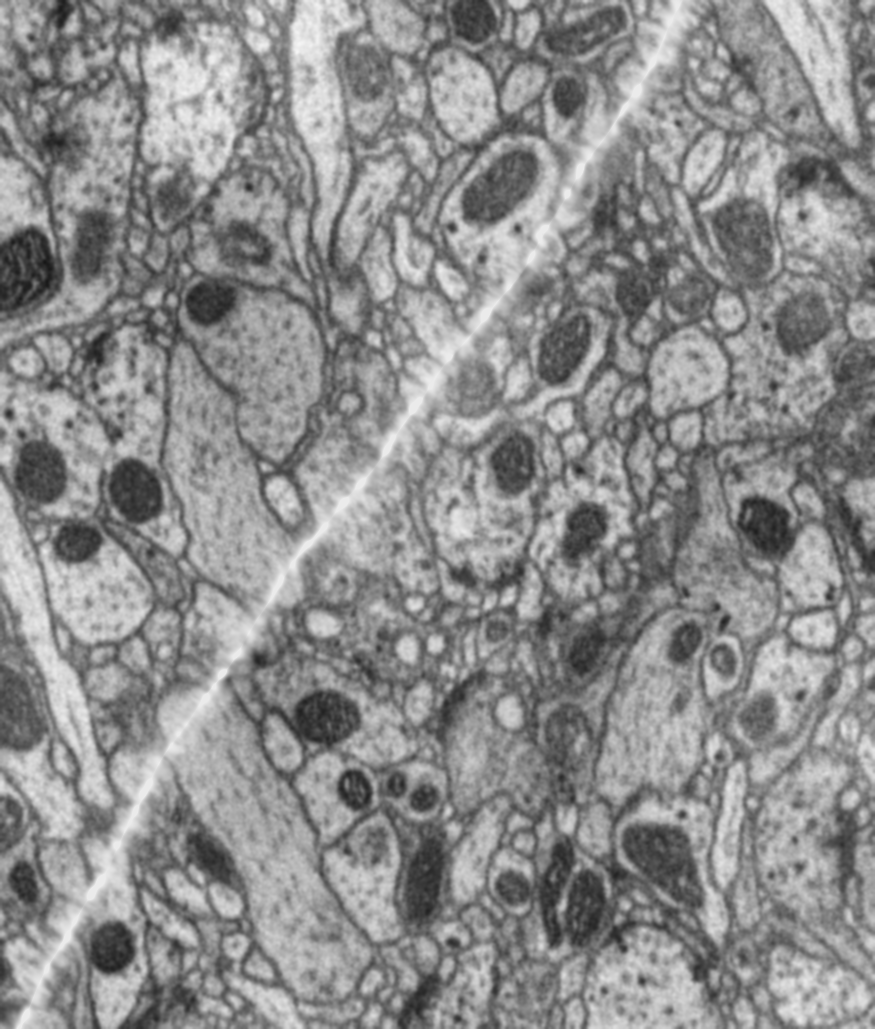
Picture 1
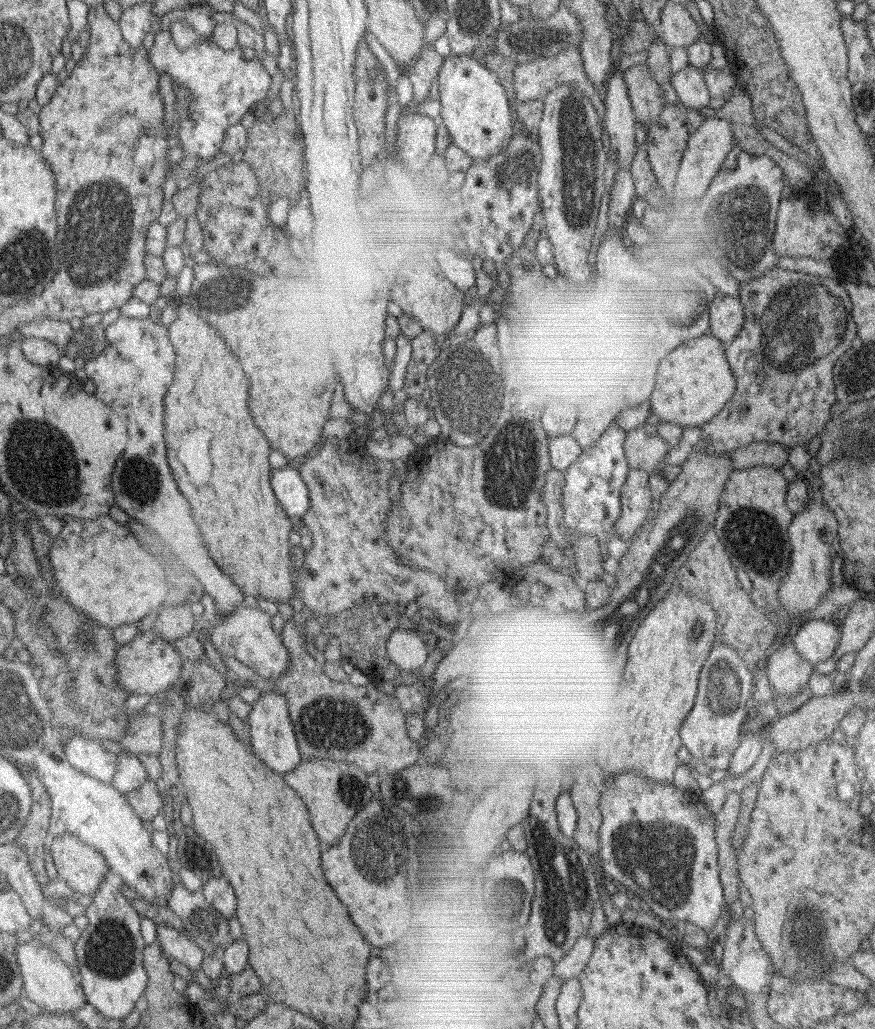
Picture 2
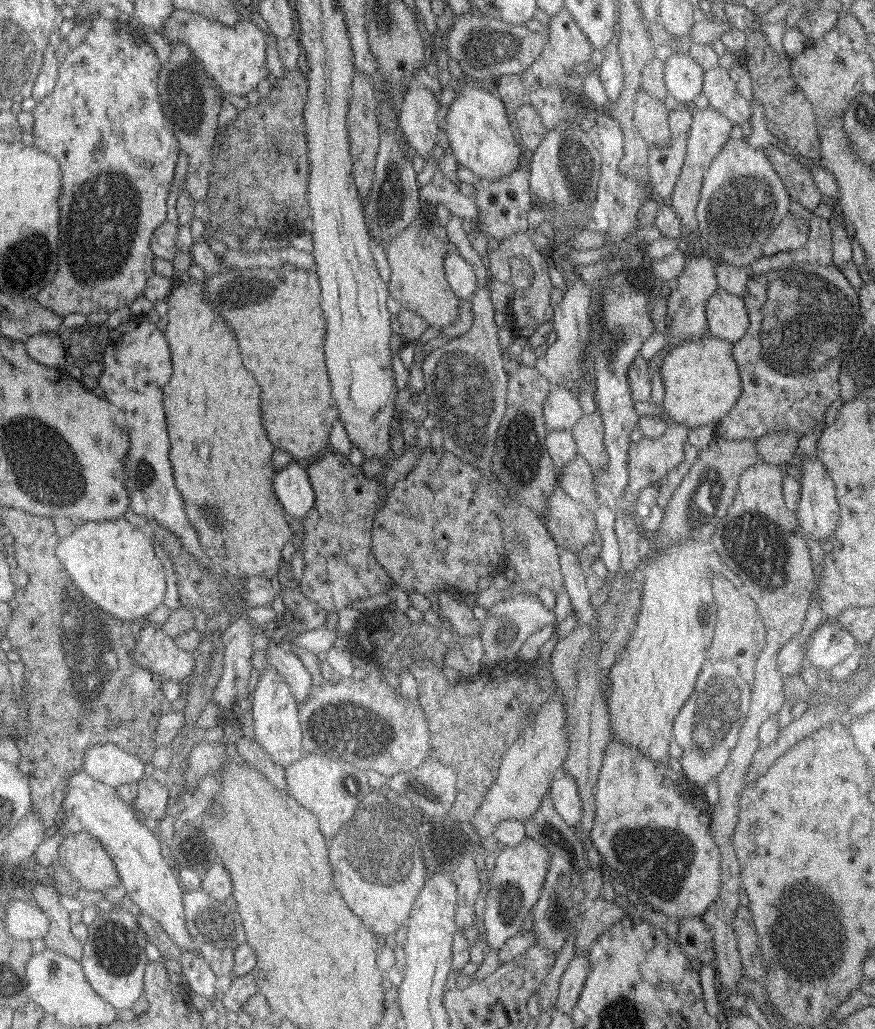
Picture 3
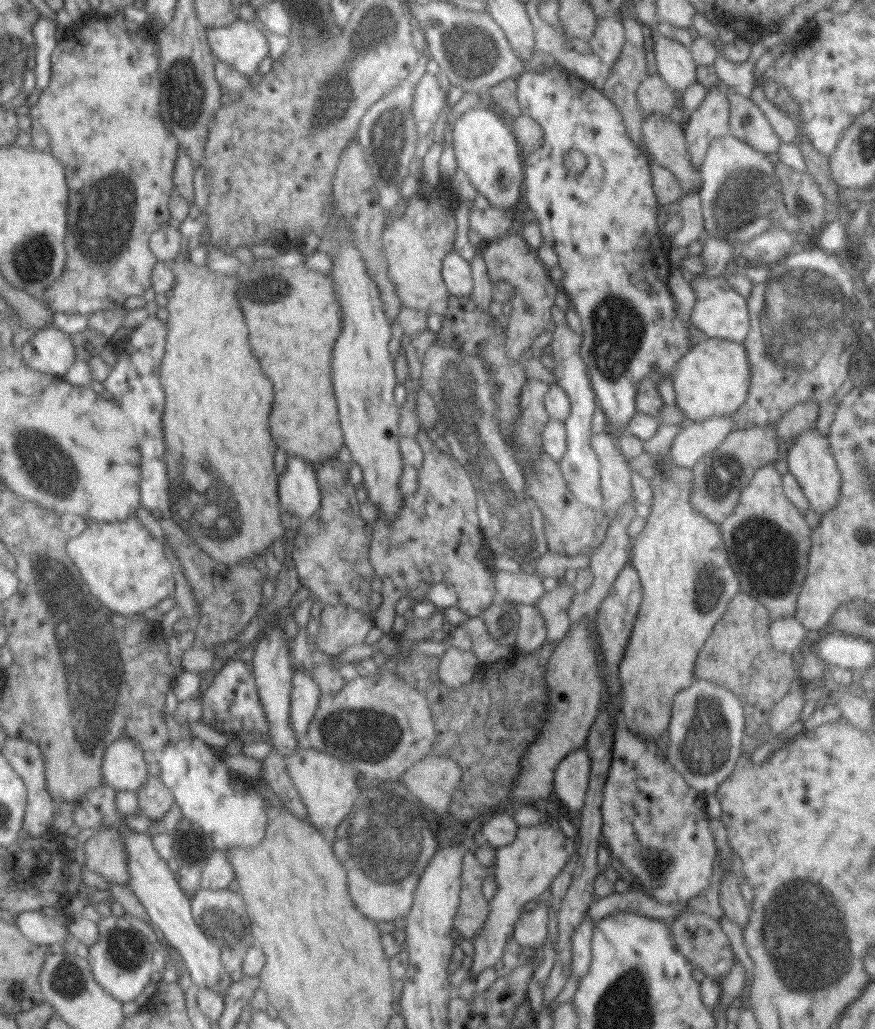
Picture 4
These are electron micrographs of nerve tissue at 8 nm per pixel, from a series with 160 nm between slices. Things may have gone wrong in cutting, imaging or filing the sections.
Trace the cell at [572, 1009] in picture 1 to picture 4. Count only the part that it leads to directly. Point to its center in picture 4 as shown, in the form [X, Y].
[582, 959]

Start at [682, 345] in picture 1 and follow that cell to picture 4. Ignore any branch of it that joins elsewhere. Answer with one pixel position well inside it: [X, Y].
[713, 380]

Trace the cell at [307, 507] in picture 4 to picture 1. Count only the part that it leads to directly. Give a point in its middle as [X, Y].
[282, 496]

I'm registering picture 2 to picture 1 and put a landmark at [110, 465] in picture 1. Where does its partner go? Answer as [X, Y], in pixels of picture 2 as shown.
[115, 457]

